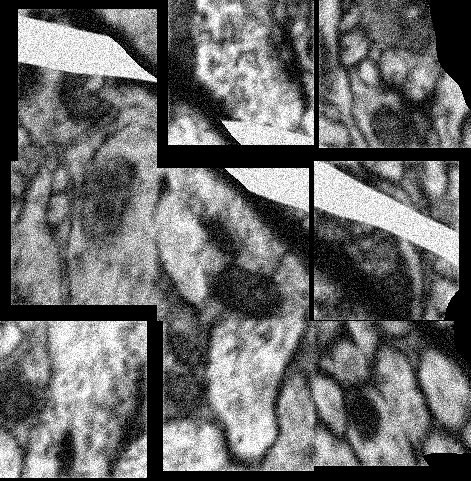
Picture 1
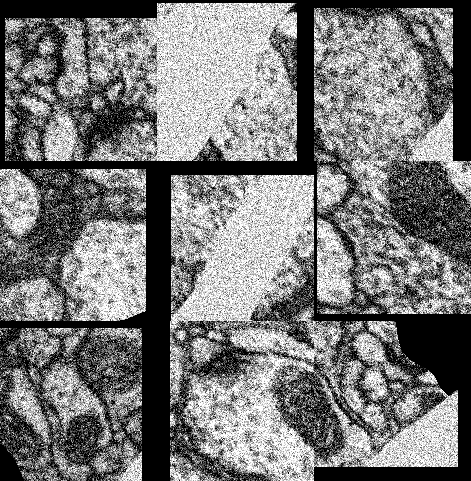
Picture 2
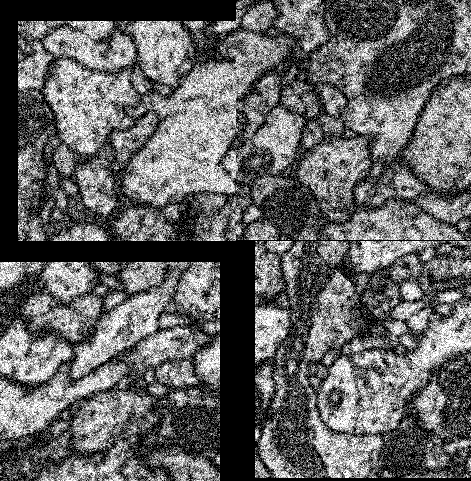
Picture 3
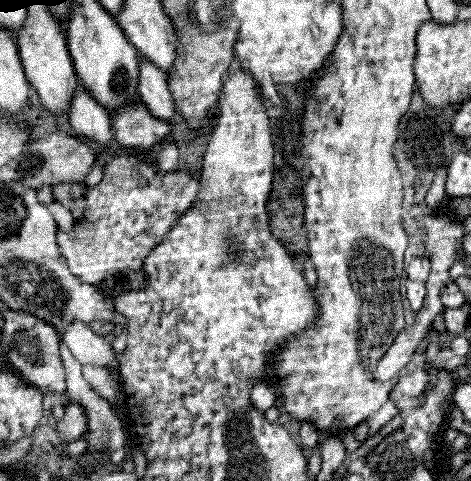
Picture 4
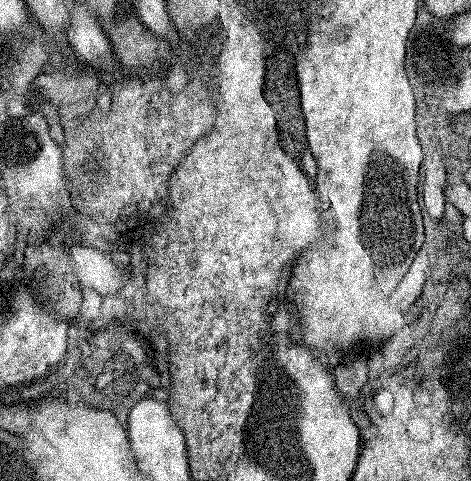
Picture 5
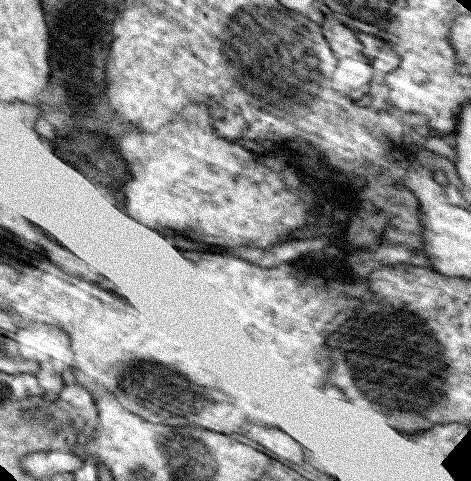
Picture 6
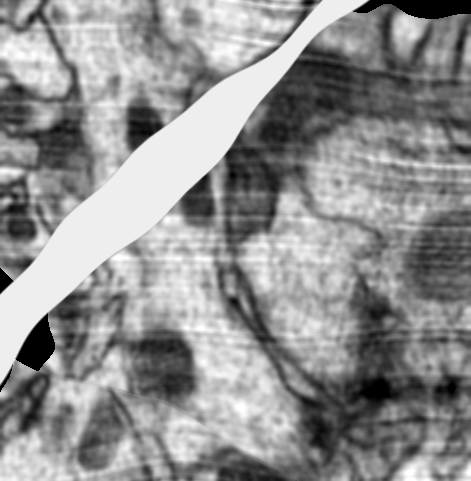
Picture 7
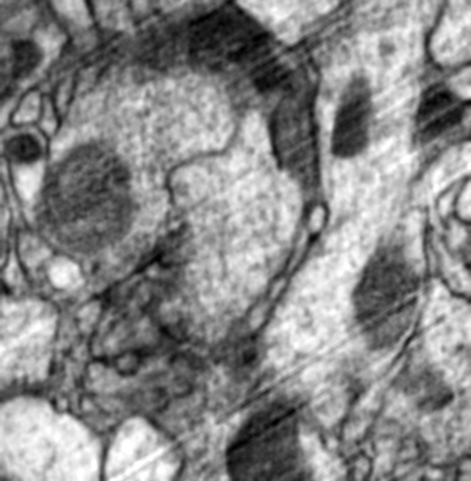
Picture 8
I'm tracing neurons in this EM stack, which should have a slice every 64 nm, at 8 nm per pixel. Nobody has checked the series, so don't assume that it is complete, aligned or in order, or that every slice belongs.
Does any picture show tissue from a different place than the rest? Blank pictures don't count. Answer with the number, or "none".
3

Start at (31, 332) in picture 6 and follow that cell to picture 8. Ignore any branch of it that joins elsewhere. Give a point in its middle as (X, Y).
(458, 162)

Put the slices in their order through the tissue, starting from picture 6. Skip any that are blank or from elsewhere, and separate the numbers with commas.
6, 7, 8, 2, 5, 4, 1

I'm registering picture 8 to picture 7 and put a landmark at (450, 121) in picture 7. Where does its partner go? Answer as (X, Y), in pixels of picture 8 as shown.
(105, 50)

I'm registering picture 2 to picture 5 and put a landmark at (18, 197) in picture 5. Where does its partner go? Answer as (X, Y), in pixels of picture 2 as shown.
(51, 401)

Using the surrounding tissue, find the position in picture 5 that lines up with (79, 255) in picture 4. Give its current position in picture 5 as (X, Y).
(93, 188)

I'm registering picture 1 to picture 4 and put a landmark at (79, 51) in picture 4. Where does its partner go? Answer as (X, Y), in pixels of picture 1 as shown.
(406, 461)

